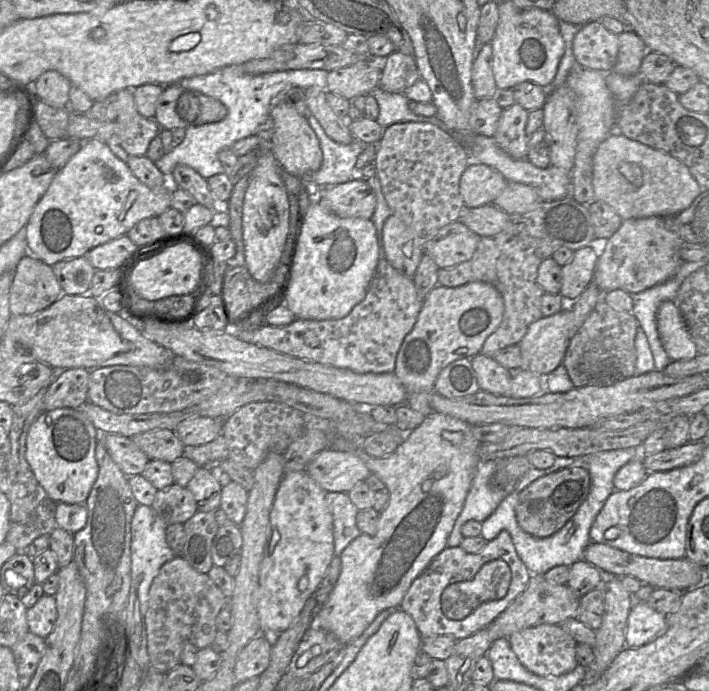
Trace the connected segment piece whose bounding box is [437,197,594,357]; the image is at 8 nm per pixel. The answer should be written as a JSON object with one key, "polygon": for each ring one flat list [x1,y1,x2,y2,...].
{"polygon":[[571,197,545,201,532,211,510,215,510,222,502,232,490,237,481,237,470,260,454,267,438,270,437,283,440,286,452,288,469,282,484,282,494,286,501,294,504,304,502,321,498,328,486,338,480,350,480,354,492,357,497,351,518,344,529,326,542,317,540,302,544,293,537,283,540,263,550,258,558,248,565,247,574,252,591,245,593,239,593,228,587,206,580,205]]}

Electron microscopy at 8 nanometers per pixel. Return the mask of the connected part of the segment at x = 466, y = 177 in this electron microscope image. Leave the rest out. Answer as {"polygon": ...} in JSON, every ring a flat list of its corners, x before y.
{"polygon":[[470,164,459,181,459,193,463,209,474,209,492,202,507,185,505,178,496,170,483,164]]}

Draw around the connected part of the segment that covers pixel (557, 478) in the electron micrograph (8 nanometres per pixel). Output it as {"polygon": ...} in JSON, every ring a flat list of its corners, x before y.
{"polygon":[[583,464,572,465,538,478,519,494,516,519,520,528,535,538,547,538,564,527,589,494,590,474]]}

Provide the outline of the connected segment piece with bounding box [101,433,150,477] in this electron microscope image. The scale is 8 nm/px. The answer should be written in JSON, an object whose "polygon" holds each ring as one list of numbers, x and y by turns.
{"polygon":[[110,433,101,435,109,455,127,477,143,473,150,459,132,438]]}

